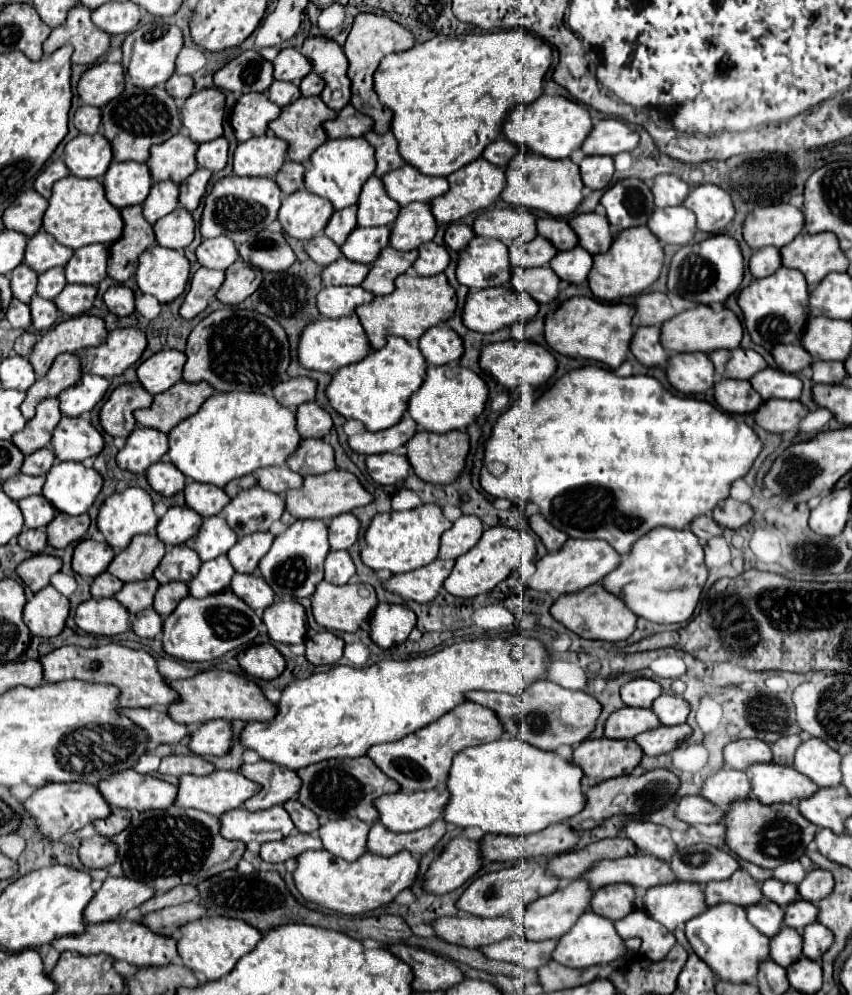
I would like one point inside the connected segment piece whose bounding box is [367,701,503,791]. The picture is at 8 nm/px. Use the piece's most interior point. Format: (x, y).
(419, 761)

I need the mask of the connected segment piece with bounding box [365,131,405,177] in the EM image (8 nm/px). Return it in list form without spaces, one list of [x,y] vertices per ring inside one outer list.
[[[369,131],[365,135],[365,139],[375,147],[375,157],[377,157],[375,175],[377,177],[381,177],[381,175],[385,175],[389,171],[401,169],[405,165],[405,161],[401,159],[401,155],[397,151],[397,141],[395,141],[395,135],[393,133],[379,135],[375,131]]]

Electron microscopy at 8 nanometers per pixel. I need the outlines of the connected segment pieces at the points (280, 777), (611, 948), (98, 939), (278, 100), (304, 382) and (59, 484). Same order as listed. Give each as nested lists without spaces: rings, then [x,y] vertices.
[[[257,761],[253,765],[243,763],[241,775],[261,785],[261,791],[245,801],[247,811],[261,811],[273,805],[283,805],[299,791],[299,785],[301,785],[295,771],[277,767],[275,763],[269,763],[269,761]]]
[[[585,911],[585,915],[581,915],[577,919],[577,923],[563,935],[557,939],[557,947],[551,953],[553,959],[565,967],[573,967],[573,969],[585,969],[585,967],[593,967],[593,965],[603,965],[603,963],[611,963],[615,959],[619,959],[621,955],[627,955],[627,949],[623,945],[623,939],[617,935],[613,921],[599,917],[593,911]]]
[[[105,921],[105,923],[97,923],[97,925],[87,925],[87,929],[79,935],[67,935],[67,937],[59,937],[53,939],[51,943],[59,953],[63,951],[73,951],[73,953],[81,953],[81,955],[95,955],[95,953],[105,953],[113,959],[121,959],[127,961],[135,967],[149,967],[149,965],[165,965],[171,963],[177,957],[177,947],[175,947],[175,939],[169,937],[161,937],[151,933],[145,925],[137,923],[137,921]]]
[[[275,81],[271,87],[269,87],[269,99],[279,105],[279,107],[285,107],[293,101],[297,101],[301,97],[301,91],[299,91],[299,85],[297,83],[291,83],[291,81]]]
[[[295,377],[273,387],[275,399],[287,409],[297,409],[297,405],[313,401],[315,393],[317,393],[317,381],[309,377]]]
[[[59,461],[45,477],[43,495],[61,513],[83,515],[103,487],[103,477],[75,461]]]

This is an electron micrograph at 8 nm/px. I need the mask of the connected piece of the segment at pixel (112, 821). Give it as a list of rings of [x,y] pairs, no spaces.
[[[115,809],[111,811],[109,817],[105,819],[97,819],[93,825],[95,825],[95,831],[103,837],[113,837],[117,833],[121,833],[127,825],[131,823],[131,813],[127,809]]]

